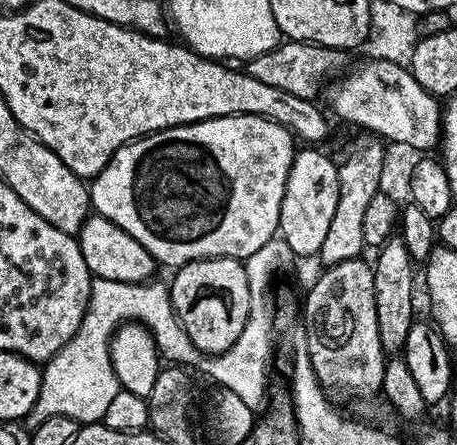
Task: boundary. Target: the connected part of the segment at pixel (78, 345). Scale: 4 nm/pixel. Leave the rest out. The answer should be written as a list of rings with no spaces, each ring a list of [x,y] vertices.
[[[92,277],[91,295],[87,301],[87,310],[83,313],[83,320],[77,328],[77,332],[69,340],[69,344],[65,344],[61,348],[61,352],[54,354],[42,367],[41,392],[37,396],[37,404],[33,404],[30,414],[25,419],[26,425],[34,428],[53,416],[65,416],[80,424],[102,423],[105,412],[109,409],[109,403],[121,389],[111,363],[111,339],[116,330],[124,323],[134,322],[142,324],[151,331],[159,354],[168,363],[178,364],[182,358],[201,358],[197,344],[193,344],[193,340],[189,340],[185,328],[179,323],[179,317],[175,315],[175,309],[171,307],[171,291],[164,283],[162,286],[159,280],[152,280],[137,284],[125,284],[117,280]]]

